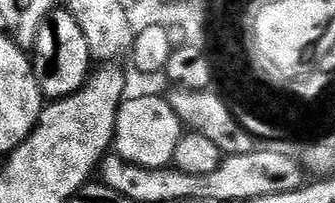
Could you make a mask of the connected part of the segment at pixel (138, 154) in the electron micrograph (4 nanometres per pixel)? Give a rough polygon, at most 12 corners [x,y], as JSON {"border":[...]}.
{"border":[[164,96],[124,98],[114,154],[172,166],[183,123]]}

